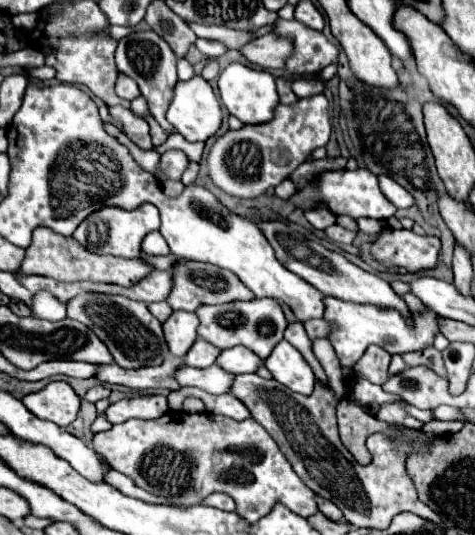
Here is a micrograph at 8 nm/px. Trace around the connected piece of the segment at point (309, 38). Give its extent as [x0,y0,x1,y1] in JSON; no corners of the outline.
[273,19,339,77]

